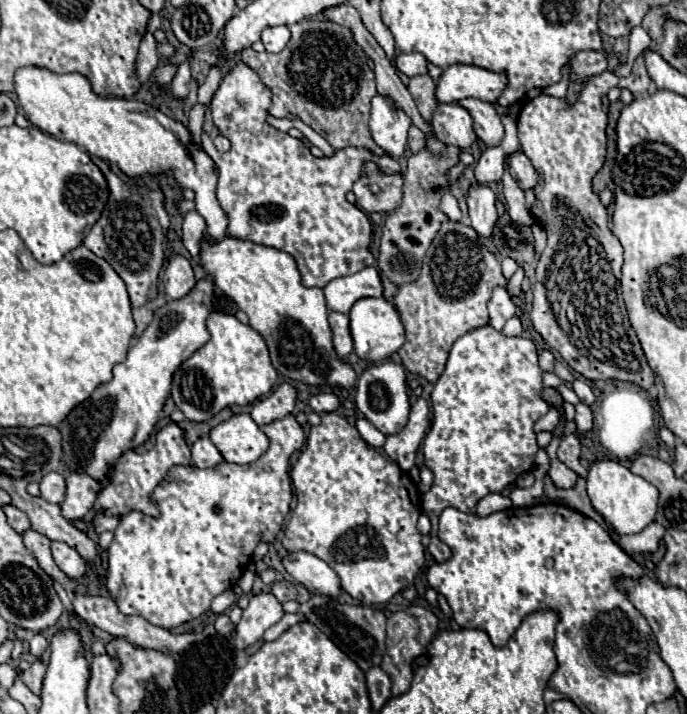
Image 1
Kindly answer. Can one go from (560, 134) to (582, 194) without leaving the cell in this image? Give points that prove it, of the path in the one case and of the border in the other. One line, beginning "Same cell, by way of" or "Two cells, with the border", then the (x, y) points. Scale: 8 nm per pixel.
Same cell, by way of (568, 145), (583, 181)

